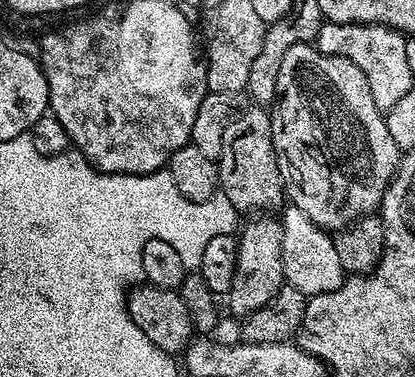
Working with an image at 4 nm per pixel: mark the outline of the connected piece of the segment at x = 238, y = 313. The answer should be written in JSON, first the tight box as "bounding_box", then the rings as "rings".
{"bounding_box":[227,214,285,318],"rings":[[[257,214],[252,217],[249,225],[239,232],[239,251],[237,254],[237,276],[231,282],[227,299],[228,311],[238,318],[249,316],[271,298],[285,284],[283,274],[283,230],[280,219],[273,214]]]}

